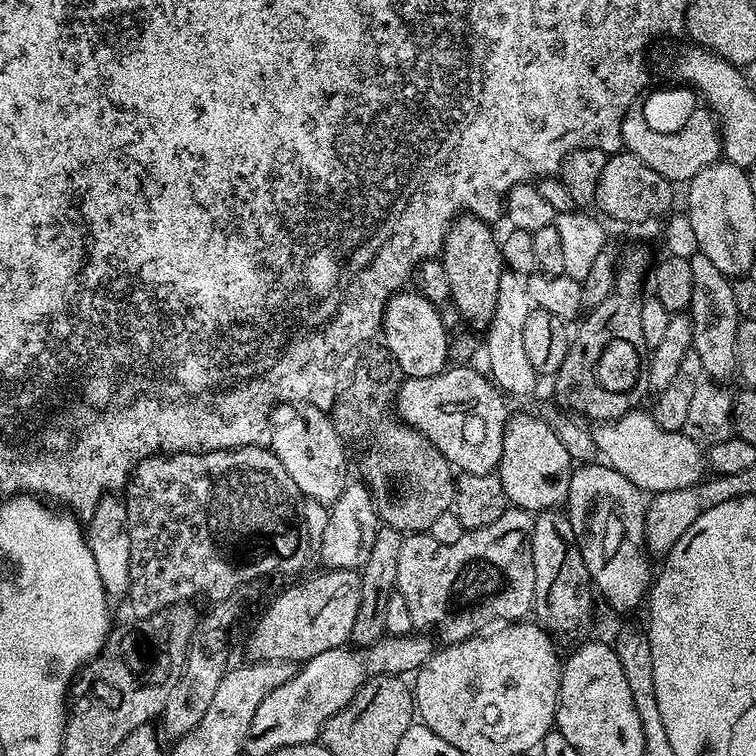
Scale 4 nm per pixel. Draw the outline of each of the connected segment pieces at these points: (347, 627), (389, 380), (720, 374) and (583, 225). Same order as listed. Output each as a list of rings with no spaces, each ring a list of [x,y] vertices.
[[[333,568],[321,571],[321,576],[312,576],[301,584],[292,584],[280,592],[268,604],[268,609],[256,620],[248,636],[248,652],[253,661],[291,660],[303,662],[314,658],[314,654],[326,654],[326,650],[343,648],[351,641],[354,617],[358,615],[360,573],[350,568]]]
[[[380,346],[377,352],[372,352],[365,358],[364,364],[356,364],[348,376],[348,385],[344,392],[348,396],[340,396],[331,401],[330,415],[332,425],[341,440],[351,442],[357,440],[364,447],[364,457],[360,460],[359,479],[364,483],[372,495],[374,511],[381,525],[388,525],[403,534],[424,534],[434,526],[434,518],[453,507],[456,481],[454,469],[448,459],[438,451],[417,428],[401,422],[394,412],[394,401],[400,391],[402,373],[398,362],[388,353],[388,349]]]
[[[696,250],[688,256],[690,271],[694,277],[694,294],[690,315],[692,318],[692,351],[702,358],[703,375],[712,382],[728,382],[731,376],[737,375],[736,351],[738,350],[738,326],[741,314],[738,302],[734,302],[732,280]]]
[[[532,182],[515,184],[506,193],[506,220],[508,216],[510,222],[508,224],[512,228],[530,233],[537,232],[543,228],[551,228],[554,224],[562,238],[562,254],[566,254],[564,275],[578,281],[584,280],[586,274],[590,274],[590,266],[594,266],[594,258],[598,258],[598,254],[604,249],[606,243],[603,226],[594,217],[587,216],[584,212],[587,211],[575,210],[566,213],[556,213],[554,208],[550,206],[550,203],[542,198],[537,185]]]

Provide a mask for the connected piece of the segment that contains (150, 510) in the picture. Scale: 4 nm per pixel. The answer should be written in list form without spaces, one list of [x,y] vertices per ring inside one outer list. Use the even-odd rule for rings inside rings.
[[[251,444],[245,448],[219,448],[216,452],[177,452],[167,458],[160,454],[147,456],[132,472],[122,496],[122,503],[130,538],[130,582],[126,600],[127,603],[132,603],[132,612],[136,618],[152,616],[155,612],[164,611],[165,608],[183,605],[183,600],[190,599],[195,592],[200,596],[209,596],[212,602],[217,602],[231,595],[245,582],[260,578],[256,576],[272,576],[275,572],[296,572],[300,568],[300,543],[303,545],[306,540],[300,514],[302,497],[298,486],[294,486],[294,478],[286,474],[286,466],[278,462],[271,447]],[[236,559],[244,563],[241,568],[236,568]]]

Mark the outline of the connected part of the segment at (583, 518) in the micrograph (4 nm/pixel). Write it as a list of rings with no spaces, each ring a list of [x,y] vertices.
[[[593,462],[573,467],[566,515],[585,560],[589,581],[616,612],[632,612],[639,604],[641,607],[654,579],[654,564],[652,568],[644,542],[645,507],[645,493],[610,465]]]

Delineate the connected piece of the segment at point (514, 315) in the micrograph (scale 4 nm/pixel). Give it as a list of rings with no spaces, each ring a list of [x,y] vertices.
[[[506,270],[498,282],[494,318],[488,323],[484,335],[486,335],[489,375],[493,383],[511,399],[532,395],[538,381],[538,375],[526,355],[523,341],[524,325],[531,309],[532,303],[525,281],[521,275]]]

